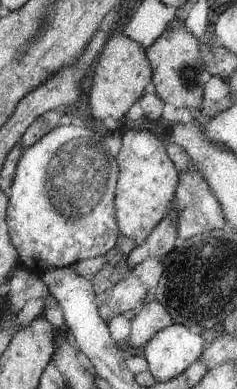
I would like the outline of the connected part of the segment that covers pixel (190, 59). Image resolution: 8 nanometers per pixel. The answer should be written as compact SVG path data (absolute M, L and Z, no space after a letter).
M174 18L168 29L160 37L148 46L148 59L155 69L154 93L147 93L139 99L145 117L158 119L161 117L165 103L171 103L174 107L195 108L202 103L204 86L213 76L203 62L202 44L194 37L185 26L185 23Z

